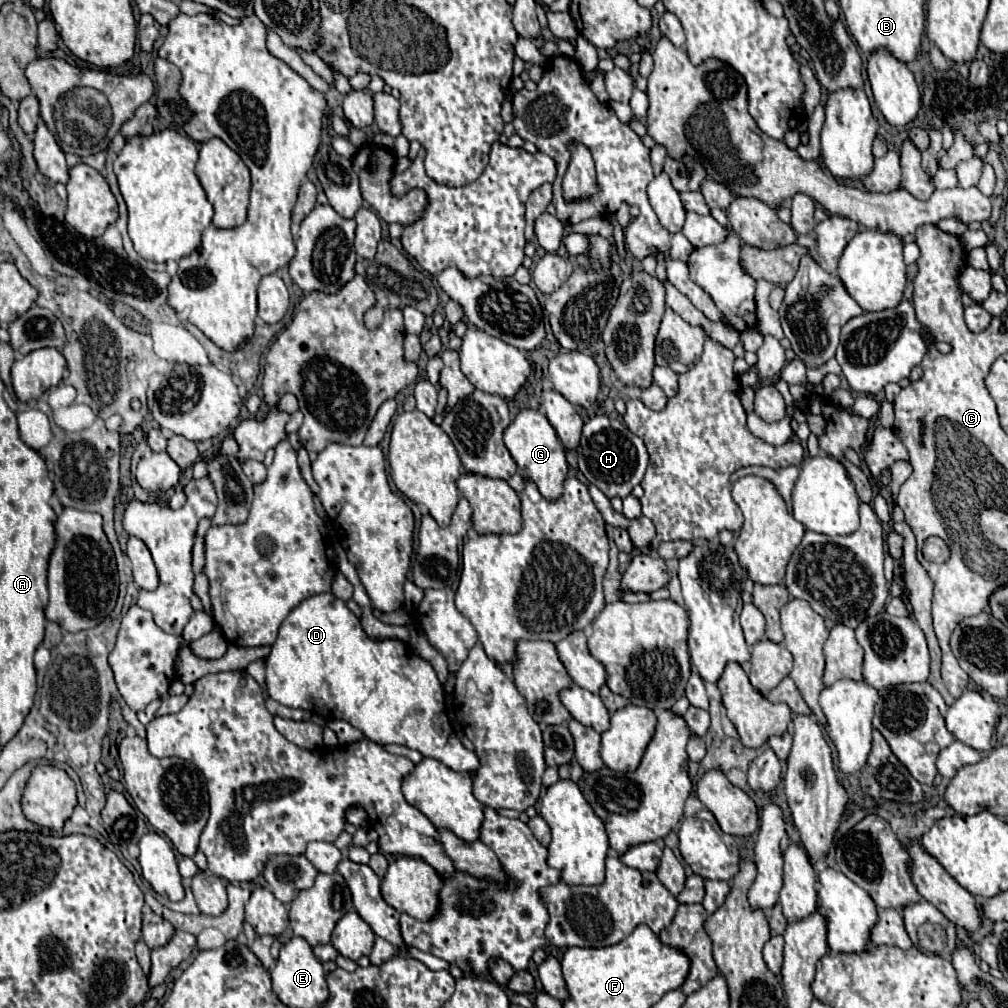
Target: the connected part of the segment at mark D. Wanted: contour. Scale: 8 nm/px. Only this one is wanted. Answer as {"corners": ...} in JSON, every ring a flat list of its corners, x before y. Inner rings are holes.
{"corners":[[334,594,310,596,286,616,278,640,272,644,272,652,266,658,266,686,272,700,288,708,310,710,324,720,346,720,376,744,408,746,422,756,436,758,456,772,476,772,480,766,478,756,462,746,450,726,444,690,434,668,400,640,370,640,346,602,338,600]]}

